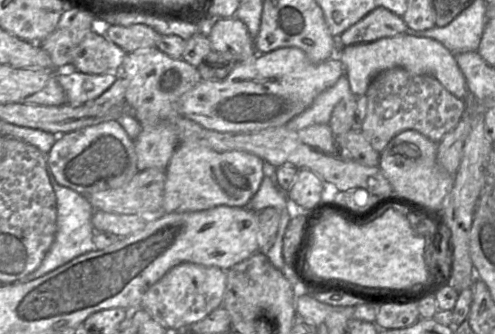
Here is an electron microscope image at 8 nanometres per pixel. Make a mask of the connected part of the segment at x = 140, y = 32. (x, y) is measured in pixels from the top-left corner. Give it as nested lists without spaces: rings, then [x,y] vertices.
[[[143,24],[110,25],[107,30],[108,39],[127,54],[140,49],[156,48],[160,36],[155,30]]]

